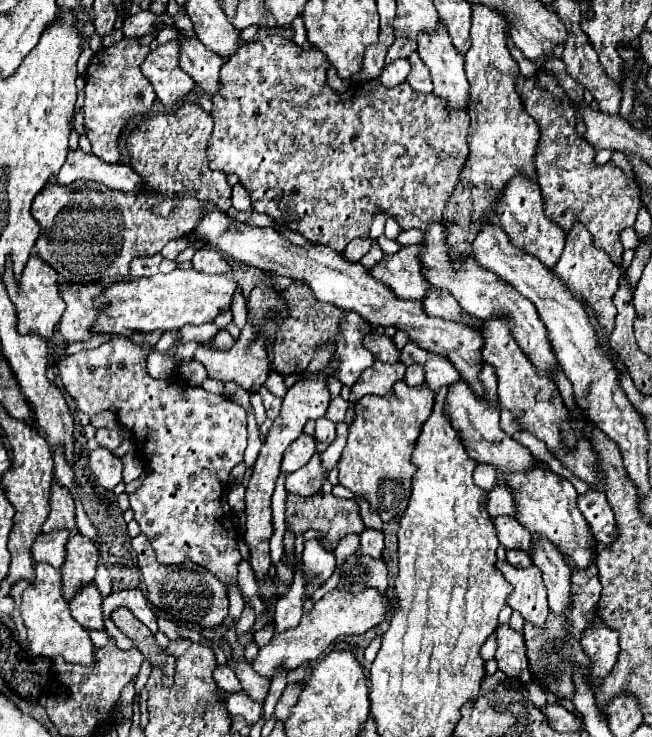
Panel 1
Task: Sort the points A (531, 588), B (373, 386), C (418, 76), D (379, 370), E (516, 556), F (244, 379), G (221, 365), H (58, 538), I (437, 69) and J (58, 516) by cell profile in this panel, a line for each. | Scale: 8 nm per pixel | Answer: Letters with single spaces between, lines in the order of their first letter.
A
B D
C
E
F G
H
I
J

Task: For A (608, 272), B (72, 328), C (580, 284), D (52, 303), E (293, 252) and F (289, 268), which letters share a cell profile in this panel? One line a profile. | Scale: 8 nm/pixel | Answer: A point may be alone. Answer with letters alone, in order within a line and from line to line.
A C
B
D
E F

